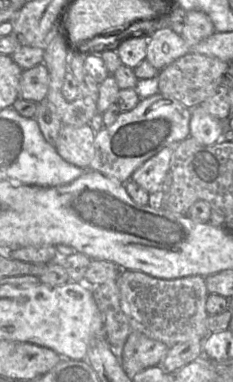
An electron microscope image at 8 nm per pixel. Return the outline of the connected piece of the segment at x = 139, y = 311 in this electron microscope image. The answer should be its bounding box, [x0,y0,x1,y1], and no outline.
[117,270,209,347]

